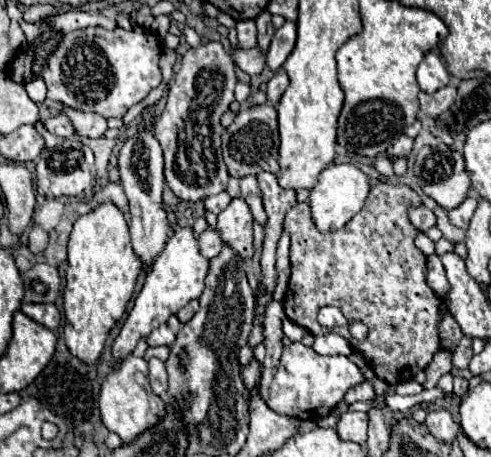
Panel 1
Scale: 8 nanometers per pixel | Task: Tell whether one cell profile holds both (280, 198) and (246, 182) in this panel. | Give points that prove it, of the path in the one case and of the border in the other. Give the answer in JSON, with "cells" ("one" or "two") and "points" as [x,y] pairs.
{"cells":"two","points":[[256,176],[256,178],[258,179],[259,187],[262,191],[262,202],[268,217],[267,224],[264,226]]}

